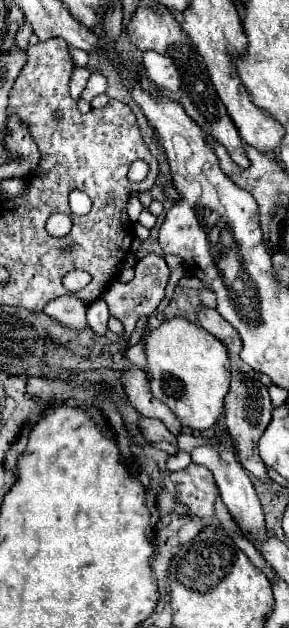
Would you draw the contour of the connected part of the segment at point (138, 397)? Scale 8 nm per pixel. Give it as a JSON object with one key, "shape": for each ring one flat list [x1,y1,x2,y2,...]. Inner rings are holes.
{"shape":[[135,366,126,368,123,372,122,386,124,386,124,392,128,396,128,402,146,418,158,418,166,424,166,428,172,432,172,434,180,434,182,426,180,422,176,420,176,416,158,400,152,396,150,392,150,386,148,386,148,378,142,370,138,370]]}

